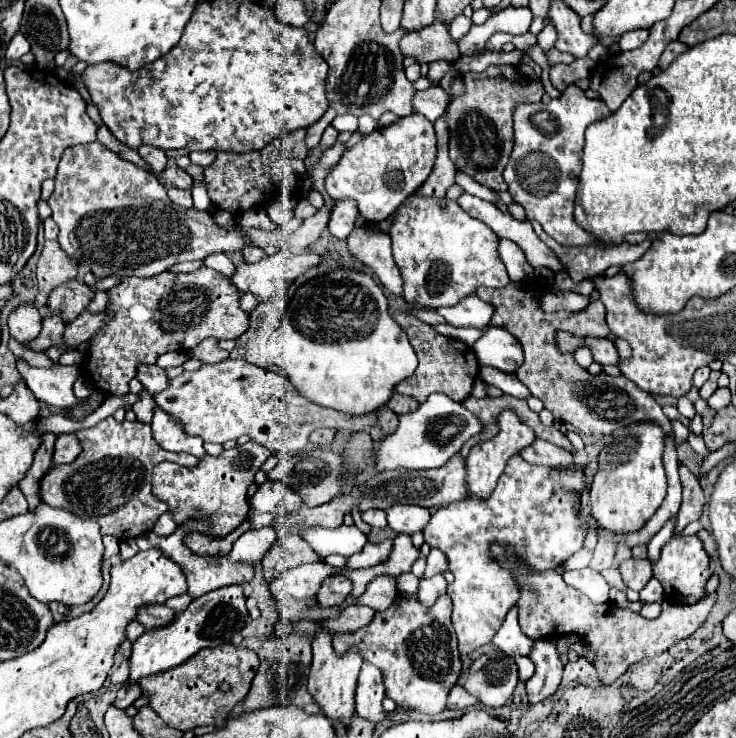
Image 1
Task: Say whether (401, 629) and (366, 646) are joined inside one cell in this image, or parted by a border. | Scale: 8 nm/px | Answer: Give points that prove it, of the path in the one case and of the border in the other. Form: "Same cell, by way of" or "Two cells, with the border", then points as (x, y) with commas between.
Same cell, by way of (385, 638)

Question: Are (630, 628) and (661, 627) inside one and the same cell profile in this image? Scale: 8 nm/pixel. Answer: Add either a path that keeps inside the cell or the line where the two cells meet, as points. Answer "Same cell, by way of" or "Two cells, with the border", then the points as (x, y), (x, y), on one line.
Same cell, by way of (645, 631)

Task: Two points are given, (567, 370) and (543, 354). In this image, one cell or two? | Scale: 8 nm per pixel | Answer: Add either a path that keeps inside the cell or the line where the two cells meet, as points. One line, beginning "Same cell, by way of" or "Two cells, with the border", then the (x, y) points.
Same cell, by way of (554, 365)

